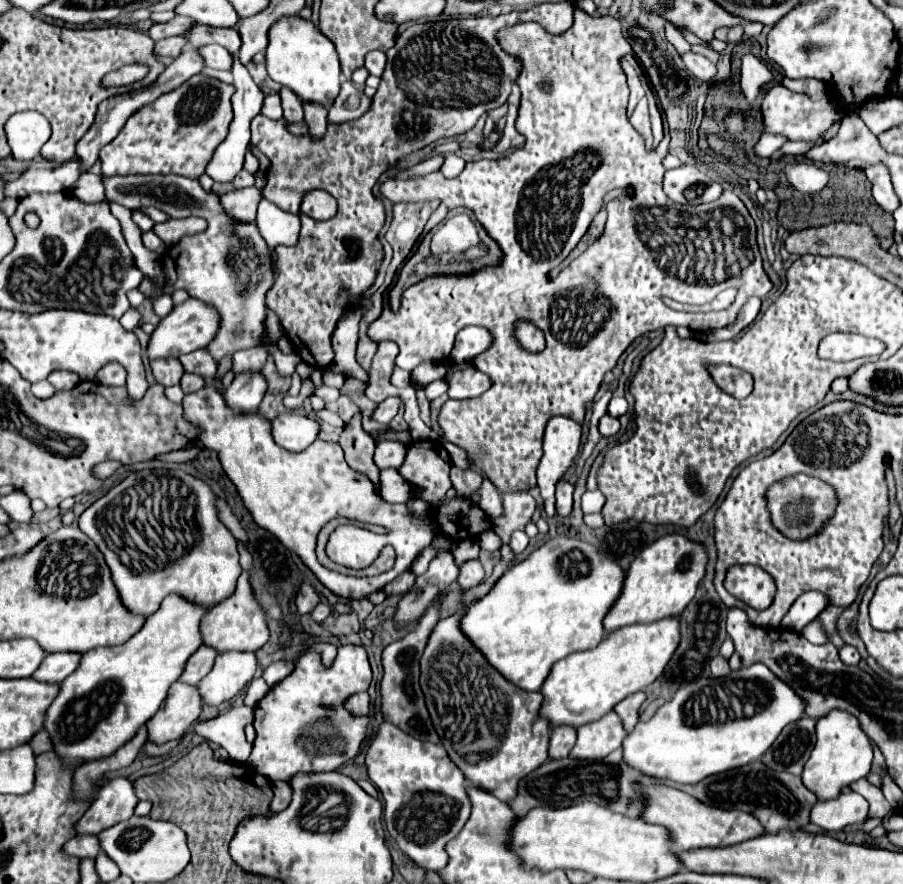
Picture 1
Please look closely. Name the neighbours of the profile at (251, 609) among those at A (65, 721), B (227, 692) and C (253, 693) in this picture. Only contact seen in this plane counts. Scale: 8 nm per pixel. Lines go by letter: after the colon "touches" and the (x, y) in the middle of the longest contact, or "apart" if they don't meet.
A: touches (199, 627)
B: touches (236, 651)
C: apart

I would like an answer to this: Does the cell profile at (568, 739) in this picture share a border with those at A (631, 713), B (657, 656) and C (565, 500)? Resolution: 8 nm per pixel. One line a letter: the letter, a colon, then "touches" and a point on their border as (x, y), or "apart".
A: apart
B: touches (564, 725)
C: apart

